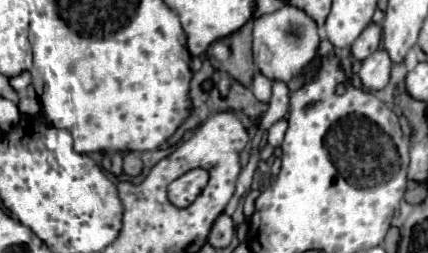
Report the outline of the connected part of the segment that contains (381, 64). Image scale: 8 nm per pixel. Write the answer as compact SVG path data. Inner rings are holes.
M379 49L375 53L371 53L363 65L361 65L361 71L359 71L359 77L361 77L361 83L365 89L369 91L379 91L387 85L389 81L389 73L391 73L391 61L389 61L389 55Z

